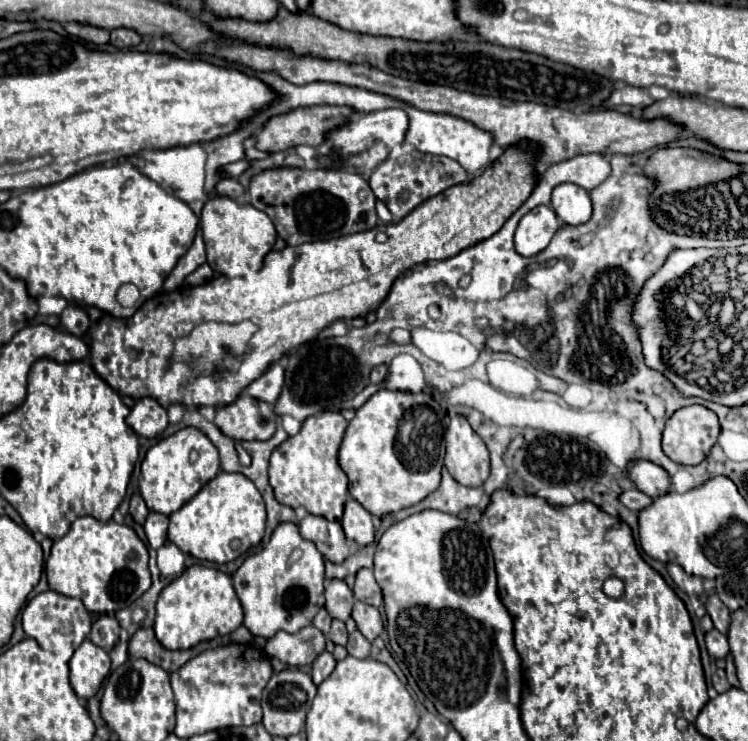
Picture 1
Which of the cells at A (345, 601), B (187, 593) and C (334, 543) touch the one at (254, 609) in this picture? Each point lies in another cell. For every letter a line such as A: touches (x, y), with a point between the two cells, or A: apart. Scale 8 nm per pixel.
A: touches (323, 593)
B: touches (238, 599)
C: touches (310, 541)

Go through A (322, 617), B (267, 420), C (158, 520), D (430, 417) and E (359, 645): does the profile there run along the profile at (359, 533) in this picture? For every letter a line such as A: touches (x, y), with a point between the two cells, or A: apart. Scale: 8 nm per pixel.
A: apart
B: apart
C: apart
D: touches (362, 506)
E: apart

